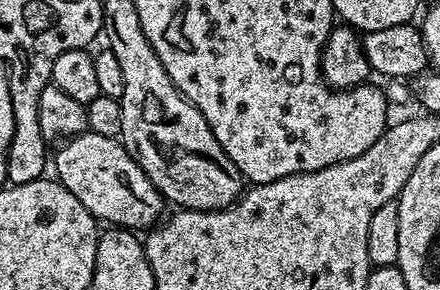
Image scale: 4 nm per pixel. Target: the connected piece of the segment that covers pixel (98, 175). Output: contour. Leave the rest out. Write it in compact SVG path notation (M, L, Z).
M86 131L73 140L63 141L55 149L54 168L55 164L55 179L66 186L66 190L70 190L70 194L74 194L74 198L78 198L97 221L104 223L105 220L105 225L148 230L165 215L164 197L119 139L102 138L102 134Z

